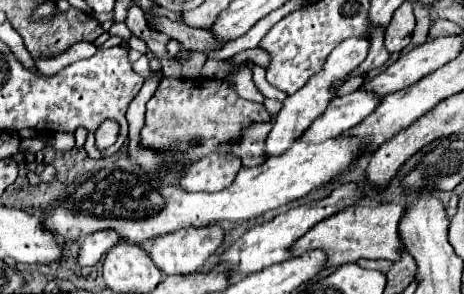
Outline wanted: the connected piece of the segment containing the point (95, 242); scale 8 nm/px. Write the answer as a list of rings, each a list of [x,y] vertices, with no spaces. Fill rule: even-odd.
[[[102,229],[98,233],[90,233],[82,241],[82,249],[78,253],[80,265],[96,265],[100,257],[120,241],[120,235],[114,229]]]

